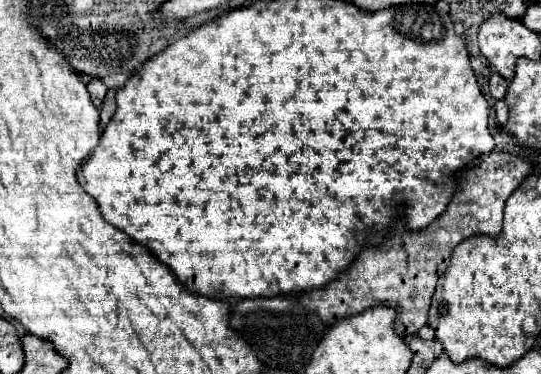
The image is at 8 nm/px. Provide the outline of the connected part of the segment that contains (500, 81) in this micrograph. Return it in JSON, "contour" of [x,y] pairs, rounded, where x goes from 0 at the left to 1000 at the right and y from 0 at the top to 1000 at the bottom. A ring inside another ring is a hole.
{"contour":[[[909,193],[902,225],[906,225],[906,257],[913,267],[928,267],[932,251],[935,251],[935,241],[939,241],[939,214],[928,209],[921,193]]]}

